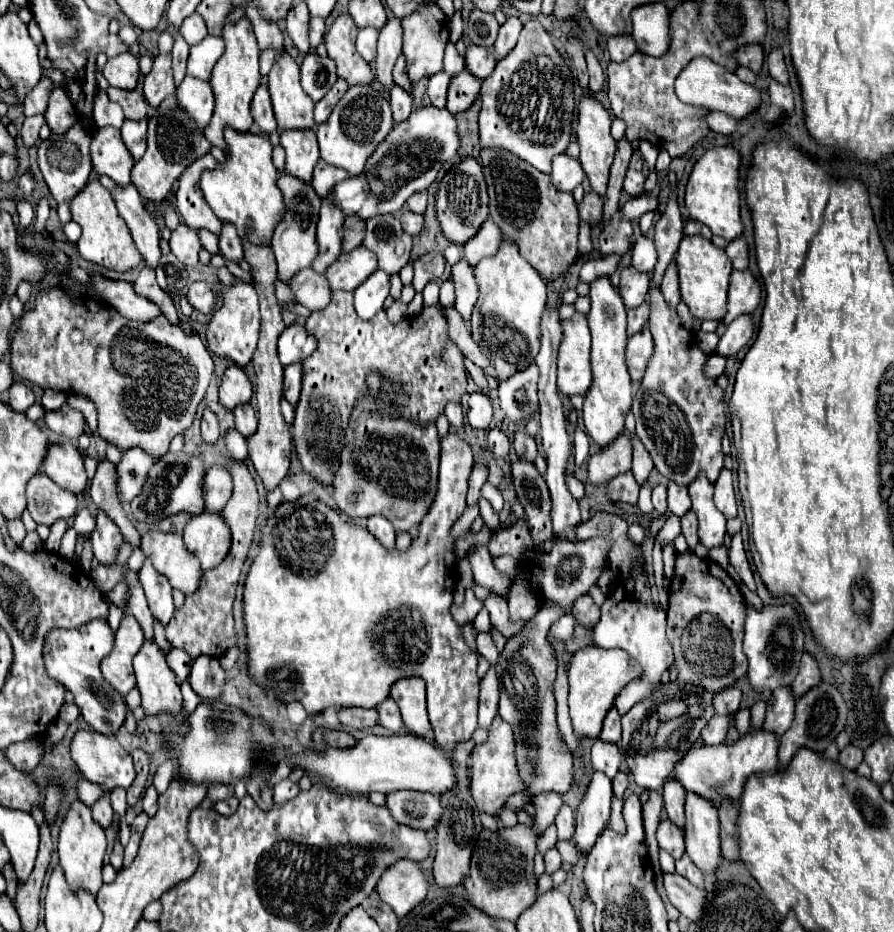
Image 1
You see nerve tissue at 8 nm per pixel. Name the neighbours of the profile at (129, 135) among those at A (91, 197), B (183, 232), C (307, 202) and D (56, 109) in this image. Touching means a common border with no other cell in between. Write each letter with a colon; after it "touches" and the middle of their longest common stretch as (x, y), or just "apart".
A: apart
B: apart
C: apart
D: apart

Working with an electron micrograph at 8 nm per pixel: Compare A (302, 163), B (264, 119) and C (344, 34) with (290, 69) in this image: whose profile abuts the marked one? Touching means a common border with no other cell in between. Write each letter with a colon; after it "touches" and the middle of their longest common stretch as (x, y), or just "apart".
A: touches (295, 129)
B: touches (272, 106)
C: apart

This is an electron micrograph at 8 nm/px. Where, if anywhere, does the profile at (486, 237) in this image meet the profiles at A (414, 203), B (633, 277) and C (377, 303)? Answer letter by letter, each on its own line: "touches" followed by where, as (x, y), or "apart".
A: apart
B: apart
C: apart

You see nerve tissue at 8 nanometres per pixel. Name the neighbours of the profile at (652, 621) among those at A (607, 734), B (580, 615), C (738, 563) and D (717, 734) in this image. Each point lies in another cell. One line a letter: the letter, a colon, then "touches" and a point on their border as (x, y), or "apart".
A: touches (617, 710)
B: touches (599, 618)
C: apart
D: apart

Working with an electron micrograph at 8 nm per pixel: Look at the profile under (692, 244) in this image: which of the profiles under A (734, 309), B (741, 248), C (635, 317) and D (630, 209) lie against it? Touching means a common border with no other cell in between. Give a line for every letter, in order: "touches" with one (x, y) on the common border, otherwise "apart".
A: touches (727, 295)
B: touches (728, 258)
C: apart
D: apart

